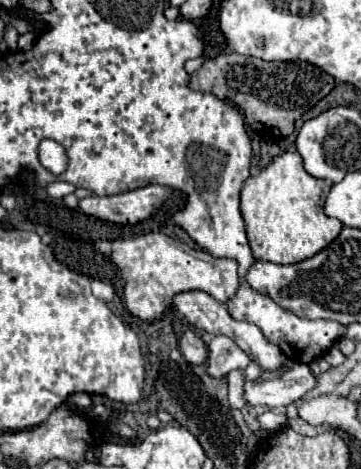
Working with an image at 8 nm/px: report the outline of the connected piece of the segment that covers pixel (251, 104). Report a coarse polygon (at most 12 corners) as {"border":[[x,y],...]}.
{"border":[[225,53],[191,75],[279,139],[335,87],[301,61]]}

